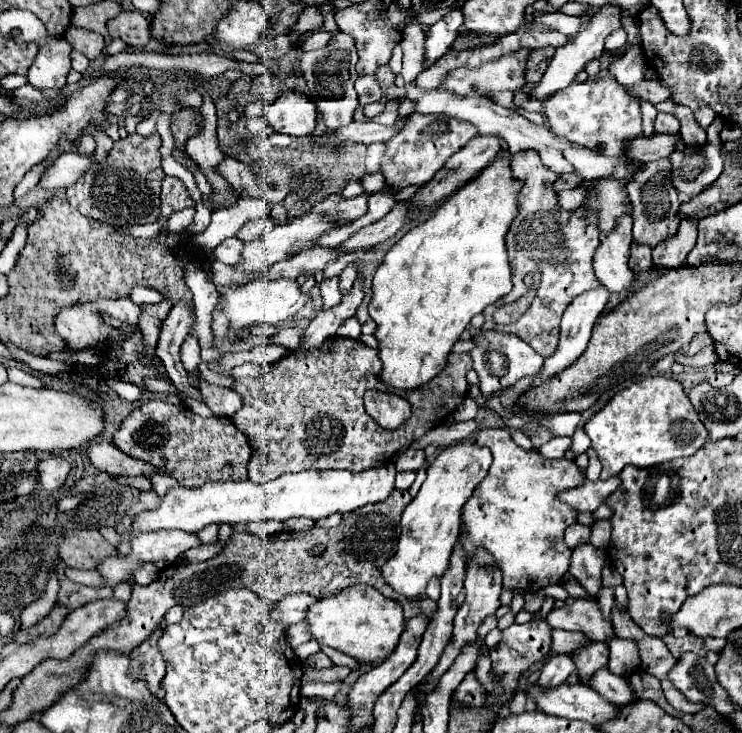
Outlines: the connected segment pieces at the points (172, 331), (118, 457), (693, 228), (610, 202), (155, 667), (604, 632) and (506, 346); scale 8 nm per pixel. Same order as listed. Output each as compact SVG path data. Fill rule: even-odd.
M182 300L176 302L172 306L170 314L166 316L164 324L162 324L162 334L160 334L160 340L158 340L156 354L160 356L168 376L174 382L176 388L180 392L196 398L196 400L202 400L198 388L192 388L192 378L184 370L182 360L180 360L180 346L186 340L186 336L190 334L194 318L196 318L194 310L190 308L188 302L182 302Z
M106 440L90 444L86 450L86 456L98 470L108 472L110 476L120 476L120 474L150 476L156 472L156 468L150 468L150 464L142 460L134 460L132 456L126 456L122 450L118 450L112 442L106 442Z
M682 218L678 232L662 240L658 246L654 246L652 256L654 264L664 268L678 268L690 248L694 246L694 240L698 236L698 220L696 218Z
M602 178L602 180L590 180L590 182L584 180L578 184L588 192L588 198L580 208L584 212L592 212L598 216L598 230L602 236L614 230L620 216L630 214L628 194L624 188L626 182L628 180Z
M162 628L154 630L148 640L144 640L140 646L136 646L130 652L134 676L146 678L146 682L154 694L158 692L162 678L166 676L166 662L158 650L158 638L160 636L162 636Z
M574 600L562 608L552 608L546 622L552 628L584 632L596 642L606 642L614 636L612 622L604 622L596 600Z
M480 330L476 336L472 336L472 342L474 342L474 348L470 350L470 356L474 362L474 370L480 378L480 392L484 398L490 398L498 390L512 386L524 376L536 374L544 364L544 358L538 356L538 352L530 344L522 342L514 334L496 332L496 330Z

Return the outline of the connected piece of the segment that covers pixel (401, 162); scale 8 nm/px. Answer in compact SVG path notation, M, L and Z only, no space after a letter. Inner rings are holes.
M410 114L408 124L398 132L392 140L386 142L386 150L380 158L380 172L386 180L388 188L404 188L404 186L422 186L428 182L444 164L446 160L458 152L472 136L478 134L478 130L472 124L466 124L462 120L444 118L442 124L436 126L438 132L428 132L434 126L436 114ZM424 118L430 118L424 122Z

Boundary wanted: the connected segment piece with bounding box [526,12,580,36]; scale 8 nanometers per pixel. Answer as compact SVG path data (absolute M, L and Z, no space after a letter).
M546 12L546 14L538 14L532 22L526 22L526 24L544 24L566 36L574 36L574 32L578 32L578 28L580 28L580 18L566 16L562 12Z

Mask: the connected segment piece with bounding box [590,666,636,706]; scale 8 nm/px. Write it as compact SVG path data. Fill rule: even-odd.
M602 666L594 672L590 678L590 688L594 688L600 696L604 696L608 702L622 706L634 702L634 692L630 692L630 684L626 684L626 678L616 676L608 670L608 666Z

